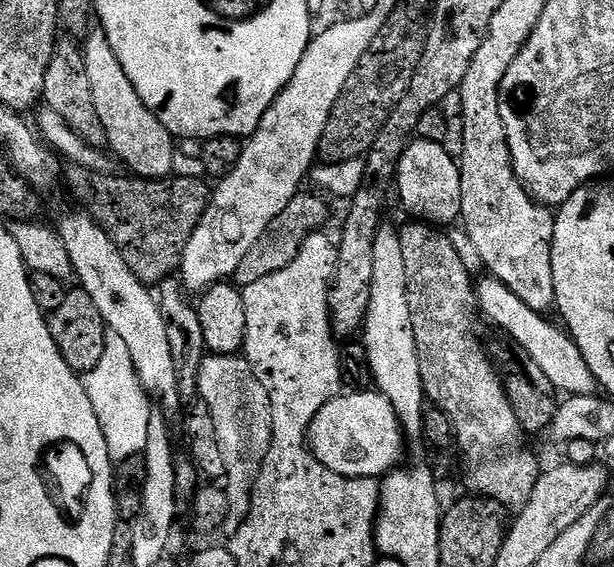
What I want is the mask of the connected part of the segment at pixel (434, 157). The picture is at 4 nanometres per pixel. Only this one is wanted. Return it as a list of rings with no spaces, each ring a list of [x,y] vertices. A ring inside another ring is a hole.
[[[414,139],[407,146],[406,151],[399,159],[398,176],[395,190],[399,192],[399,198],[404,208],[411,214],[410,217],[418,221],[424,221],[435,226],[446,226],[453,221],[455,223],[461,216],[461,180],[458,161],[445,150],[442,143]]]

